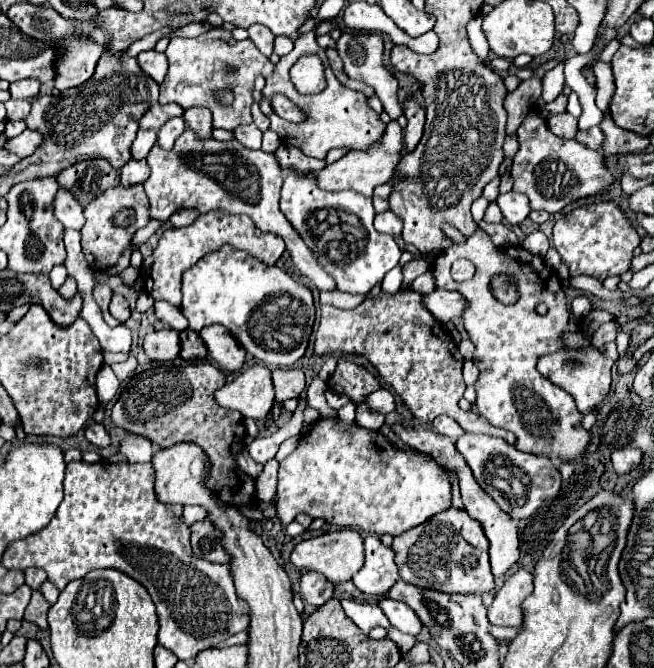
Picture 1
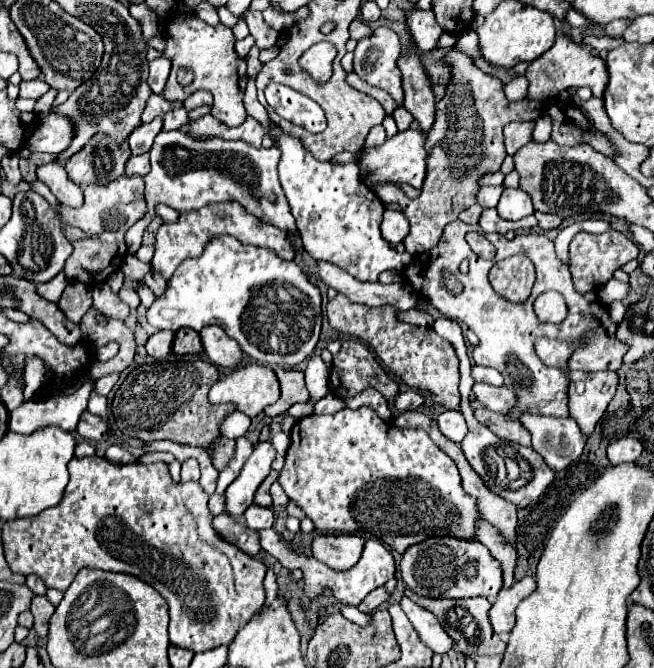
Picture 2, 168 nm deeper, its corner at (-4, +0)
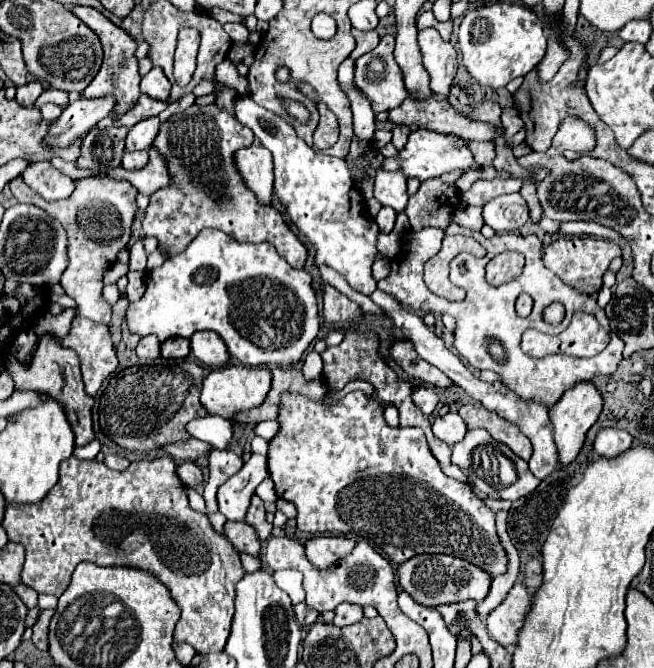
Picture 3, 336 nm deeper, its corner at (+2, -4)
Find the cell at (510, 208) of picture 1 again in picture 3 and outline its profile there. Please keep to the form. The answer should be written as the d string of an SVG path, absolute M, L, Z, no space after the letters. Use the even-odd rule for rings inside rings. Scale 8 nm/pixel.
M510 193L510 195L500 195L500 197L490 199L484 205L482 217L486 225L490 225L496 233L520 229L530 219L528 205L520 193Z

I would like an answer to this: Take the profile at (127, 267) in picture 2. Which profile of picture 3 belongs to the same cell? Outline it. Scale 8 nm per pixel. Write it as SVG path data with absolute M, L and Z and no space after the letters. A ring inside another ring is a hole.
M138 239L130 249L130 271L146 271L144 239Z

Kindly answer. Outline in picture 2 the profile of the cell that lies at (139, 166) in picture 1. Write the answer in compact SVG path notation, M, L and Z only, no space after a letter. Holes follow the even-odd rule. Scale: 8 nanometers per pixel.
M148 153L144 155L136 155L136 157L130 157L128 163L126 163L126 175L132 177L132 175L148 175L150 171L150 161L148 161Z

